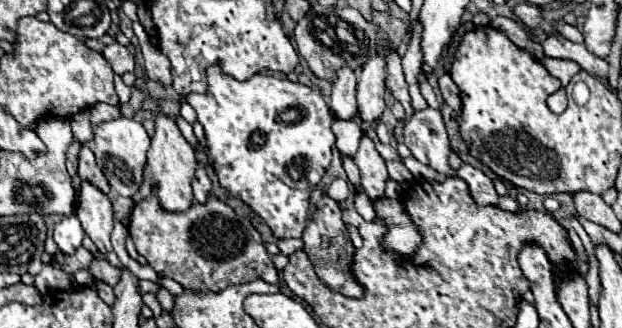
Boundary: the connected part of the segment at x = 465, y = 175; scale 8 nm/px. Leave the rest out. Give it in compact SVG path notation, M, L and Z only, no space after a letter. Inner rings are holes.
M463 164L459 170L457 170L457 176L463 178L467 184L469 184L469 192L471 196L475 198L477 204L481 206L489 206L489 204L497 204L499 196L495 192L495 186L493 186L493 180L489 176L485 176L479 168L473 168L469 164Z

